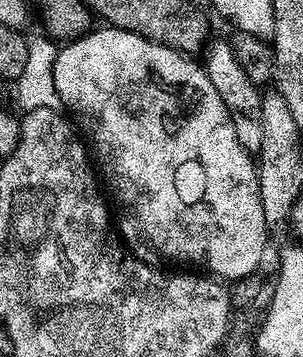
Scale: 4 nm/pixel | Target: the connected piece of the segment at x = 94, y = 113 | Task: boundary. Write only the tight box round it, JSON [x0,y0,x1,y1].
[52,34,270,282]

